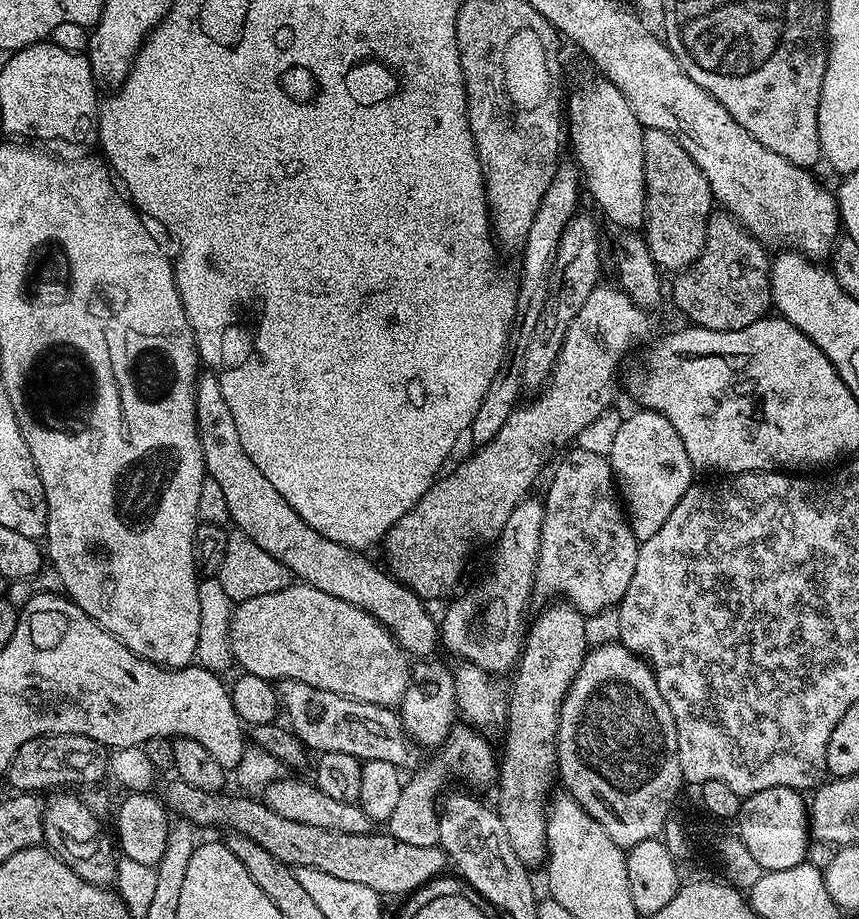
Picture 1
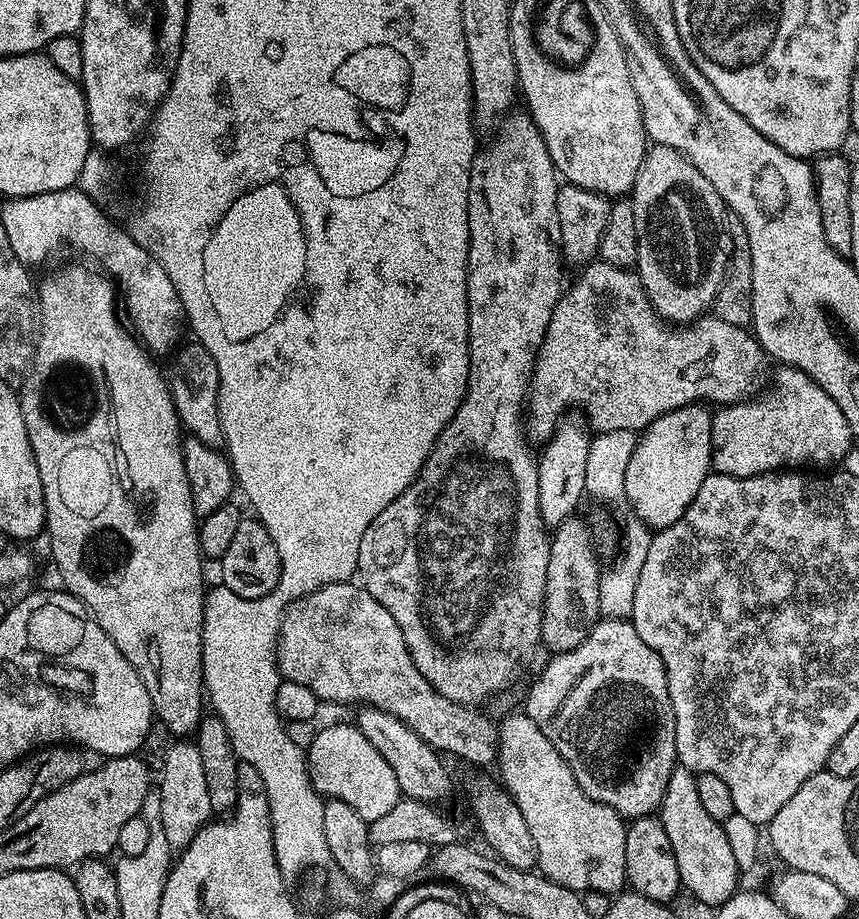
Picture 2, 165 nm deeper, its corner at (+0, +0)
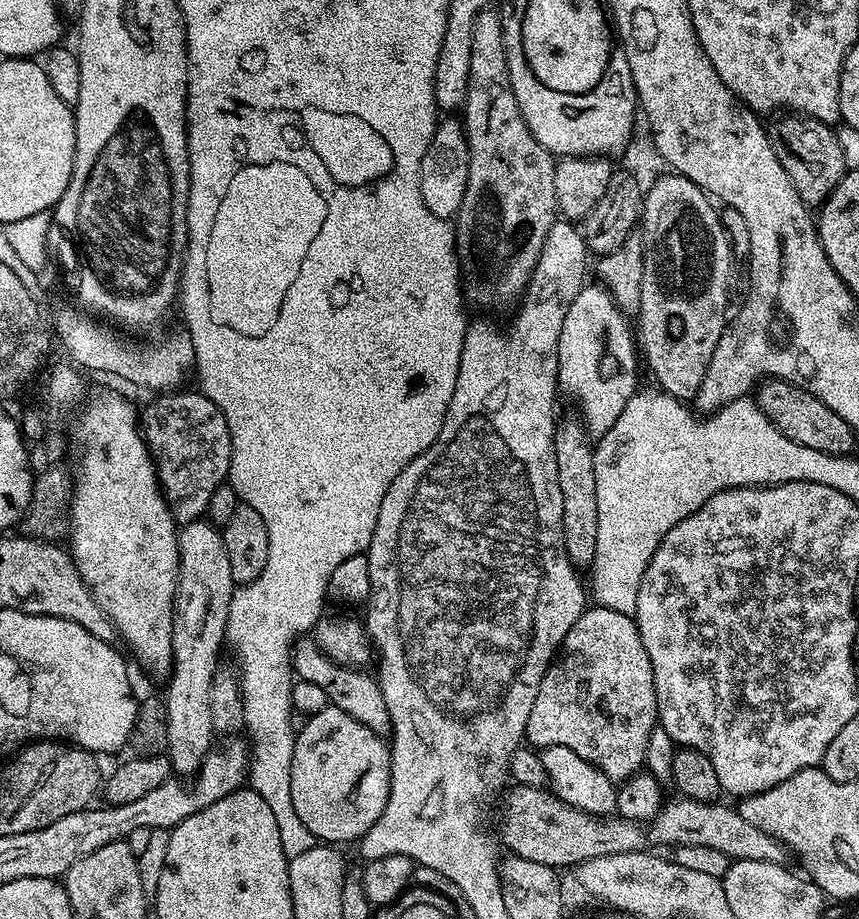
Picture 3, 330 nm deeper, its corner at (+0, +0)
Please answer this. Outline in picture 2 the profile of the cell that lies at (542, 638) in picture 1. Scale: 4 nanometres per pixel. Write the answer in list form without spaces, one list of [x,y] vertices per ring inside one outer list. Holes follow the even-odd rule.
[[[573,514],[567,516],[559,526],[551,533],[548,545],[550,546],[550,562],[546,562],[546,584],[544,586],[544,605],[542,606],[542,622],[540,623],[540,644],[543,647],[549,648],[549,653],[555,654],[557,652],[569,652],[576,648],[588,636],[588,630],[593,623],[594,617],[597,615],[596,607],[598,606],[598,586],[600,585],[600,573],[602,571],[602,564],[596,561],[598,557],[597,549],[594,547],[594,532],[584,520],[579,520],[579,515]]]

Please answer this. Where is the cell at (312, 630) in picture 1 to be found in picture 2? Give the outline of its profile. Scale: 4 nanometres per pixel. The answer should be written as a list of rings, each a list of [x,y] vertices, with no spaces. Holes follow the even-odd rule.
[[[341,582],[338,584],[326,584],[313,592],[306,593],[297,600],[293,600],[285,608],[280,618],[280,632],[276,635],[276,667],[279,668],[280,675],[284,680],[298,682],[302,686],[306,686],[306,690],[310,690],[316,695],[317,701],[324,702],[324,700],[329,700],[332,704],[352,704],[351,706],[367,706],[369,708],[377,708],[378,710],[386,710],[386,714],[394,714],[394,718],[406,722],[406,726],[410,726],[410,730],[414,730],[414,734],[421,736],[430,747],[436,749],[441,754],[450,752],[452,755],[458,756],[470,764],[495,765],[497,763],[498,728],[494,720],[492,724],[490,717],[479,716],[476,713],[479,711],[475,707],[455,704],[453,700],[446,698],[442,694],[438,694],[426,682],[426,678],[422,678],[422,674],[418,671],[418,666],[414,666],[414,658],[410,658],[410,650],[406,650],[406,638],[402,638],[402,630],[398,630],[398,622],[394,622],[390,610],[386,610],[386,606],[382,606],[382,602],[374,599],[359,583]]]

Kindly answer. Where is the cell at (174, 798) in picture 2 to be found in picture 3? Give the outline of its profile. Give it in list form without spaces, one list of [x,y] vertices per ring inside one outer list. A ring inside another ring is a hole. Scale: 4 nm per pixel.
[[[201,518],[183,525],[179,529],[180,573],[176,583],[176,611],[172,614],[174,630],[172,631],[172,671],[168,684],[169,728],[167,758],[171,771],[180,778],[191,778],[202,766],[202,762],[213,751],[212,739],[217,735],[214,721],[210,718],[210,685],[214,682],[216,669],[221,667],[220,651],[225,651],[230,618],[230,598],[232,591],[238,587],[236,579],[230,574],[230,554],[226,554],[226,542],[223,531],[217,525]]]

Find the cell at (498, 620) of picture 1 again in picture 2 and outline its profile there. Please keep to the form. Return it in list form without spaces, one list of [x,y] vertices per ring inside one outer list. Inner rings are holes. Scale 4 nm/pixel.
[[[572,414],[560,421],[551,440],[539,449],[536,465],[538,466],[538,510],[540,521],[545,529],[554,530],[567,516],[577,511],[580,499],[586,493],[586,458],[590,454],[590,429],[579,415]]]

